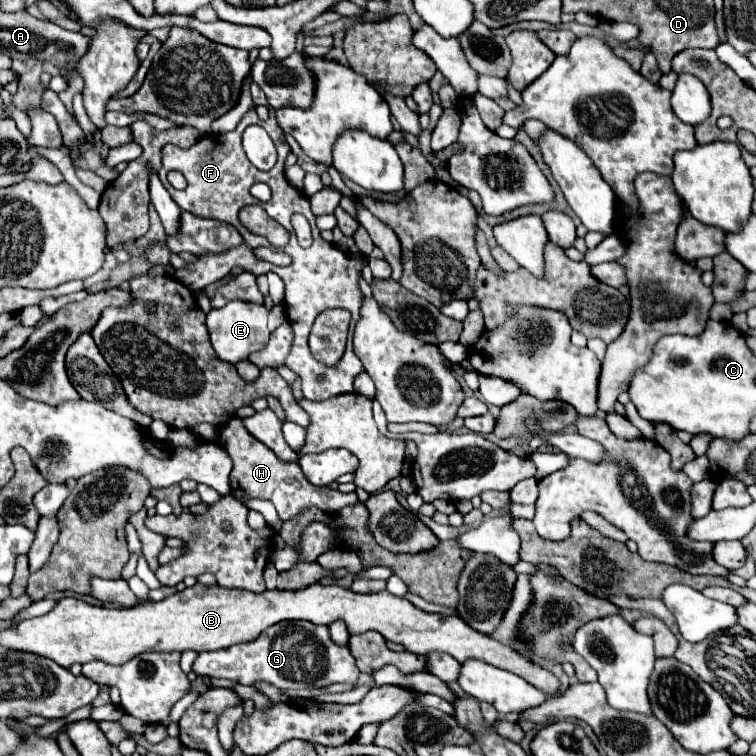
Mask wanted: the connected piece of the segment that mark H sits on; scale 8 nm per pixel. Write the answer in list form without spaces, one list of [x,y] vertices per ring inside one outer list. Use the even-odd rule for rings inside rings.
[[[232,418],[228,422],[228,426],[224,430],[220,430],[220,440],[224,442],[224,448],[234,462],[234,468],[232,468],[232,474],[230,474],[232,494],[242,494],[242,498],[270,500],[276,506],[278,516],[282,520],[290,520],[300,510],[312,508],[312,506],[316,506],[316,508],[320,508],[328,514],[336,514],[344,506],[358,504],[358,498],[356,498],[354,492],[352,494],[342,494],[340,490],[332,490],[328,486],[320,488],[320,486],[310,484],[306,480],[306,476],[302,474],[302,468],[300,468],[298,462],[280,462],[276,458],[276,454],[272,454],[272,450],[268,450],[266,446],[260,446],[260,441],[242,428],[240,418]]]

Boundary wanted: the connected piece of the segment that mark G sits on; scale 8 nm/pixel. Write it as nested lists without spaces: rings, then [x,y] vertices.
[[[278,622],[260,634],[258,640],[236,644],[230,648],[200,652],[192,664],[198,676],[228,678],[244,686],[252,686],[258,680],[268,680],[280,690],[292,688],[322,688],[334,682],[356,684],[358,666],[348,648],[340,648],[332,642],[328,626],[316,626],[312,622]]]

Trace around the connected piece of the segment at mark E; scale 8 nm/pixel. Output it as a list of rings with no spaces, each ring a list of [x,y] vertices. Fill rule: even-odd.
[[[232,300],[228,302],[228,306],[218,308],[218,310],[210,310],[206,314],[206,326],[210,332],[210,340],[212,346],[216,350],[216,354],[230,364],[236,364],[238,360],[248,358],[248,354],[262,350],[268,344],[268,310],[266,306],[260,304],[252,304],[252,302],[242,302],[242,300]]]

